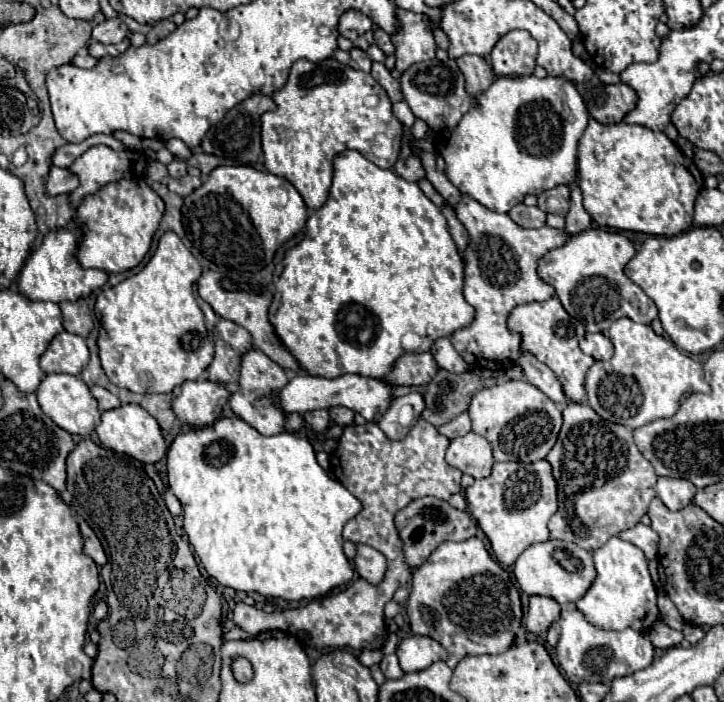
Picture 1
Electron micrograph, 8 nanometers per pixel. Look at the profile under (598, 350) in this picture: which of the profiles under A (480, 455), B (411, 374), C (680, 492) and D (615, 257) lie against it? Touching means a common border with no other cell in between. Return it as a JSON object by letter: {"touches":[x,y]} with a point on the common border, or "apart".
{"A":"apart","B":"apart","C":"apart","D":{"touches":[596,332]}}

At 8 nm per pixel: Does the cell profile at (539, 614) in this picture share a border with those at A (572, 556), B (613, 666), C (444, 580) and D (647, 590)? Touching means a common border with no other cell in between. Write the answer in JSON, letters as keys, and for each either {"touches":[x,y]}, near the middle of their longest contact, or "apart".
{"A":{"touches":[548,596]},"B":{"touches":[559,615]},"C":{"touches":[523,616]},"D":"apart"}

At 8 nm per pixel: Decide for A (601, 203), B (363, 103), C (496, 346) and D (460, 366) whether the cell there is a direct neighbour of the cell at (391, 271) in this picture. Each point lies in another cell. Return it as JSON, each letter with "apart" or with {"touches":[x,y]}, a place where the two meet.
{"A":"apart","B":{"touches":[332,171]},"C":{"touches":[465,298]},"D":{"touches":[436,340]}}

